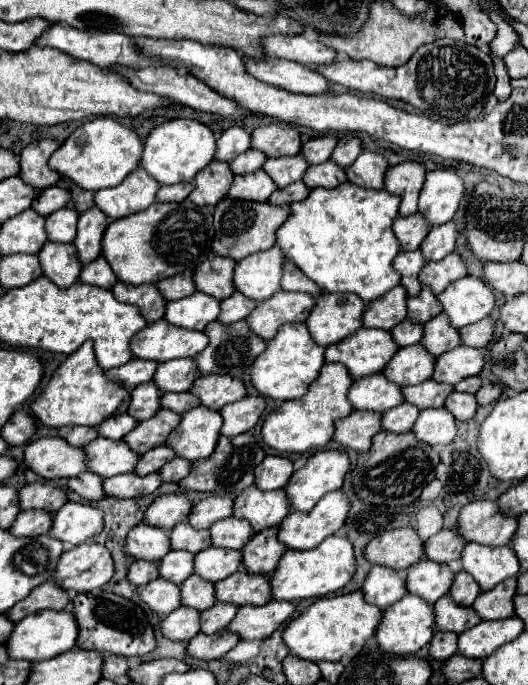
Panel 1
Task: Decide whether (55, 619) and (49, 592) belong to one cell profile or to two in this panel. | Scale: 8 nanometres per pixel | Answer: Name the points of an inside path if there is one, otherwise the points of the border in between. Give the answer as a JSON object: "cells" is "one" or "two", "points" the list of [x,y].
{"cells":"two","points":[[15,623],[23,620],[25,616],[29,616],[29,614],[40,612],[41,610],[66,610],[70,608]]}

